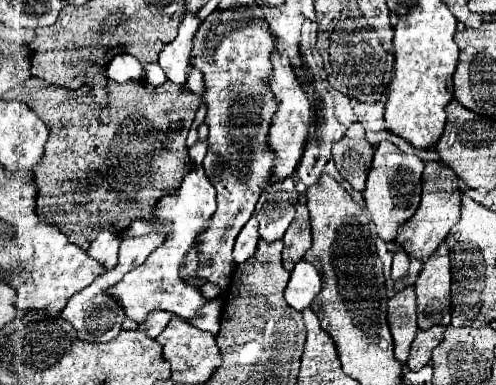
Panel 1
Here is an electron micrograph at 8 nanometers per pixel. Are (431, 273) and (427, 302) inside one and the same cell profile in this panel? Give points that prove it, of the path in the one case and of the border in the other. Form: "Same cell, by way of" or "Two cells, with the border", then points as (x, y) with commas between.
Same cell, by way of (433, 278), (430, 288)

